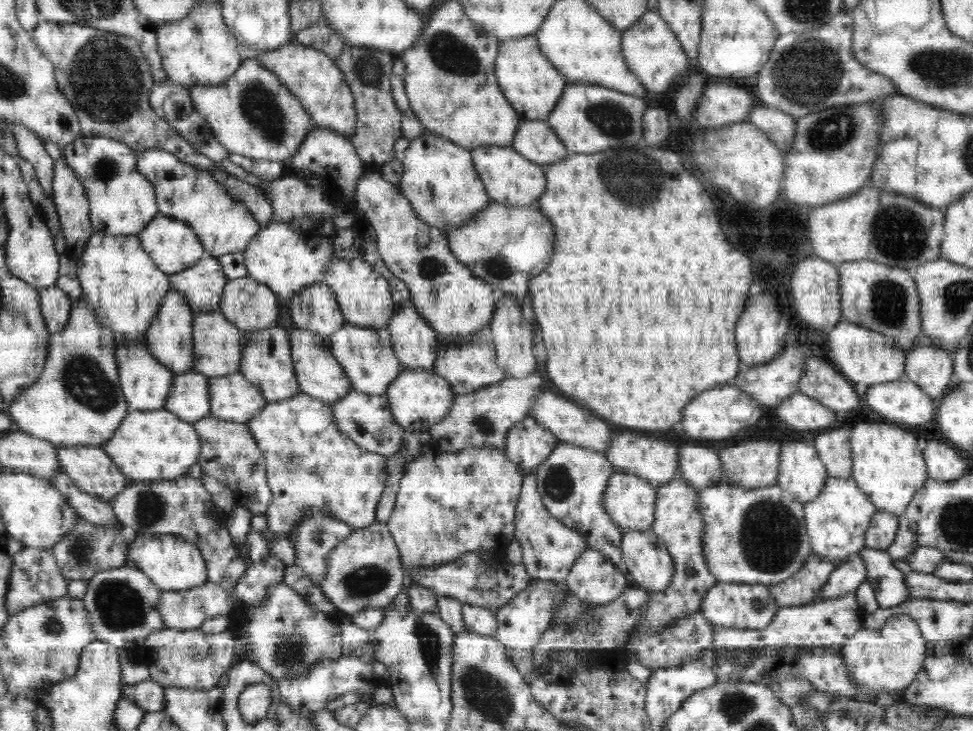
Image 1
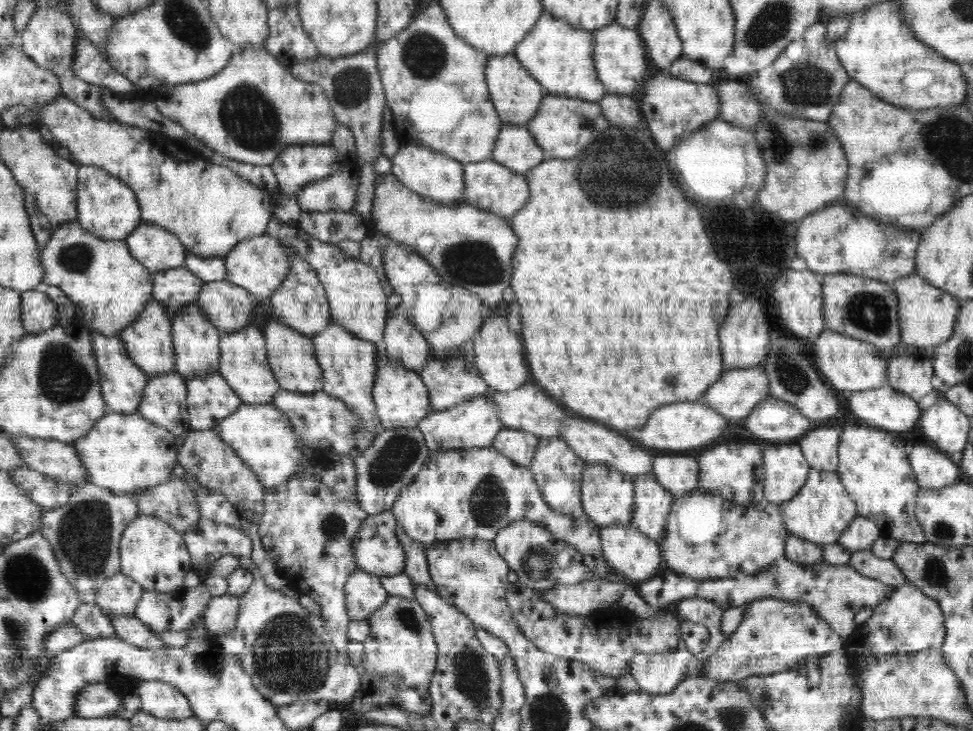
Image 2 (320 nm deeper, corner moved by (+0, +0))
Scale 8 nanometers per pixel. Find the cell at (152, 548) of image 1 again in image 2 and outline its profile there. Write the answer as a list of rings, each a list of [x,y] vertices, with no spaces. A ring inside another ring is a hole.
[[[138,515],[133,518],[124,529],[120,542],[121,574],[124,574],[146,591],[169,593],[184,586],[188,572],[191,572],[190,553],[183,542],[183,534],[173,529],[167,522],[156,517]]]

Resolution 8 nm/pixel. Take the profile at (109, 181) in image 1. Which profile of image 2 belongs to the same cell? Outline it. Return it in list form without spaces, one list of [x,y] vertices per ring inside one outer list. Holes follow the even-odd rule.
[[[85,164],[78,165],[77,220],[76,222],[104,240],[125,240],[142,222],[141,210],[136,194],[127,184],[116,176],[108,174],[103,168]]]

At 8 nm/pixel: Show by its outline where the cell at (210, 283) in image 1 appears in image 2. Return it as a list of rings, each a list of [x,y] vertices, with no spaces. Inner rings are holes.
[[[186,267],[153,273],[151,298],[161,302],[167,314],[173,316],[184,306],[196,302],[203,280]]]

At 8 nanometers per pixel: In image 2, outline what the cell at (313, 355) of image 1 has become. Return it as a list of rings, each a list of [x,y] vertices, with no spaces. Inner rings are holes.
[[[268,322],[262,331],[266,339],[268,364],[280,388],[297,393],[322,391],[323,374],[315,357],[312,336],[300,334],[288,324],[278,322]]]

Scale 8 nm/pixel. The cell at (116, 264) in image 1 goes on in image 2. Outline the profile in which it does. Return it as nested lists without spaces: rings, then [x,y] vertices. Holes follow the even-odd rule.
[[[70,221],[69,223],[62,223],[52,228],[52,234],[50,240],[40,248],[39,259],[42,268],[44,269],[44,278],[42,283],[49,284],[50,286],[57,286],[61,288],[68,298],[76,303],[76,315],[80,318],[80,321],[86,328],[92,331],[99,332],[99,334],[110,336],[116,336],[123,328],[126,328],[135,318],[144,310],[145,304],[152,300],[151,292],[153,289],[153,273],[150,272],[141,262],[138,262],[136,258],[132,256],[129,251],[127,242],[125,240],[104,240],[94,236],[91,232],[84,230],[78,222]]]

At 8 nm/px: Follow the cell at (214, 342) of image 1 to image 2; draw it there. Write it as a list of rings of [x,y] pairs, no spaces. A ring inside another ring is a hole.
[[[194,302],[184,306],[171,316],[171,332],[174,343],[175,365],[173,372],[184,377],[204,377],[217,373],[219,369],[220,332],[201,312],[199,305]]]

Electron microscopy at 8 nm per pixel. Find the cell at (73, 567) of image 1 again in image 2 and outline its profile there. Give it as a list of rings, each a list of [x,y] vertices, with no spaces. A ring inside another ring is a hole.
[[[92,483],[73,486],[69,501],[46,511],[39,532],[52,546],[64,577],[80,593],[95,594],[108,578],[121,573],[120,542],[126,525],[139,515],[133,493],[116,494]]]

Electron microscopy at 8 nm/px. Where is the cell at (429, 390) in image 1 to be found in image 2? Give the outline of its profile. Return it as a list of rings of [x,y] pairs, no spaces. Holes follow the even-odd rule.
[[[378,360],[372,396],[376,405],[376,414],[384,430],[417,428],[420,420],[428,414],[429,392],[419,373],[390,361]]]

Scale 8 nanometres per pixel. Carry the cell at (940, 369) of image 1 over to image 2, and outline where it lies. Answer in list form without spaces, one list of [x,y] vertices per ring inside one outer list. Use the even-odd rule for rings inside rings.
[[[906,354],[898,358],[888,358],[886,384],[919,401],[934,389],[930,383],[933,372],[933,361],[930,358],[926,360]]]

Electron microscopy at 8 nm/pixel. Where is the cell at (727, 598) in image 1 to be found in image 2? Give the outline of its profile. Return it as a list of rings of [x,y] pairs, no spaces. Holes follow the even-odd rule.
[[[700,598],[685,599],[676,604],[676,614],[682,621],[690,621],[702,624],[708,629],[709,641],[707,647],[695,655],[700,670],[704,672],[705,662],[725,643],[728,636],[721,631],[721,620],[723,611],[712,601]]]

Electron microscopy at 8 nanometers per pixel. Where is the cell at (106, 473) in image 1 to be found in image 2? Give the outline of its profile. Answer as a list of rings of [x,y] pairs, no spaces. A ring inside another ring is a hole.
[[[5,434],[16,447],[24,467],[42,472],[70,486],[87,482],[87,470],[81,463],[74,445],[56,439],[37,439]]]

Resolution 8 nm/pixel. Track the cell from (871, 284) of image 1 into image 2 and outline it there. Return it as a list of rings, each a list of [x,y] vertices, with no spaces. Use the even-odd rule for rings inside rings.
[[[836,273],[822,284],[825,328],[878,347],[888,358],[892,348],[901,342],[898,299],[892,284],[868,280],[863,275]]]

